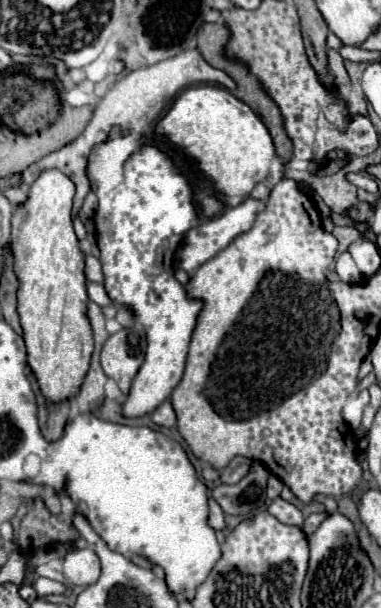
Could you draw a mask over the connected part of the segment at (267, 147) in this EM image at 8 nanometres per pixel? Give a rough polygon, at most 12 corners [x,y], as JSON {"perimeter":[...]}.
{"perimeter":[[218,85],[188,87],[156,133],[226,197],[250,195],[272,135]]}

